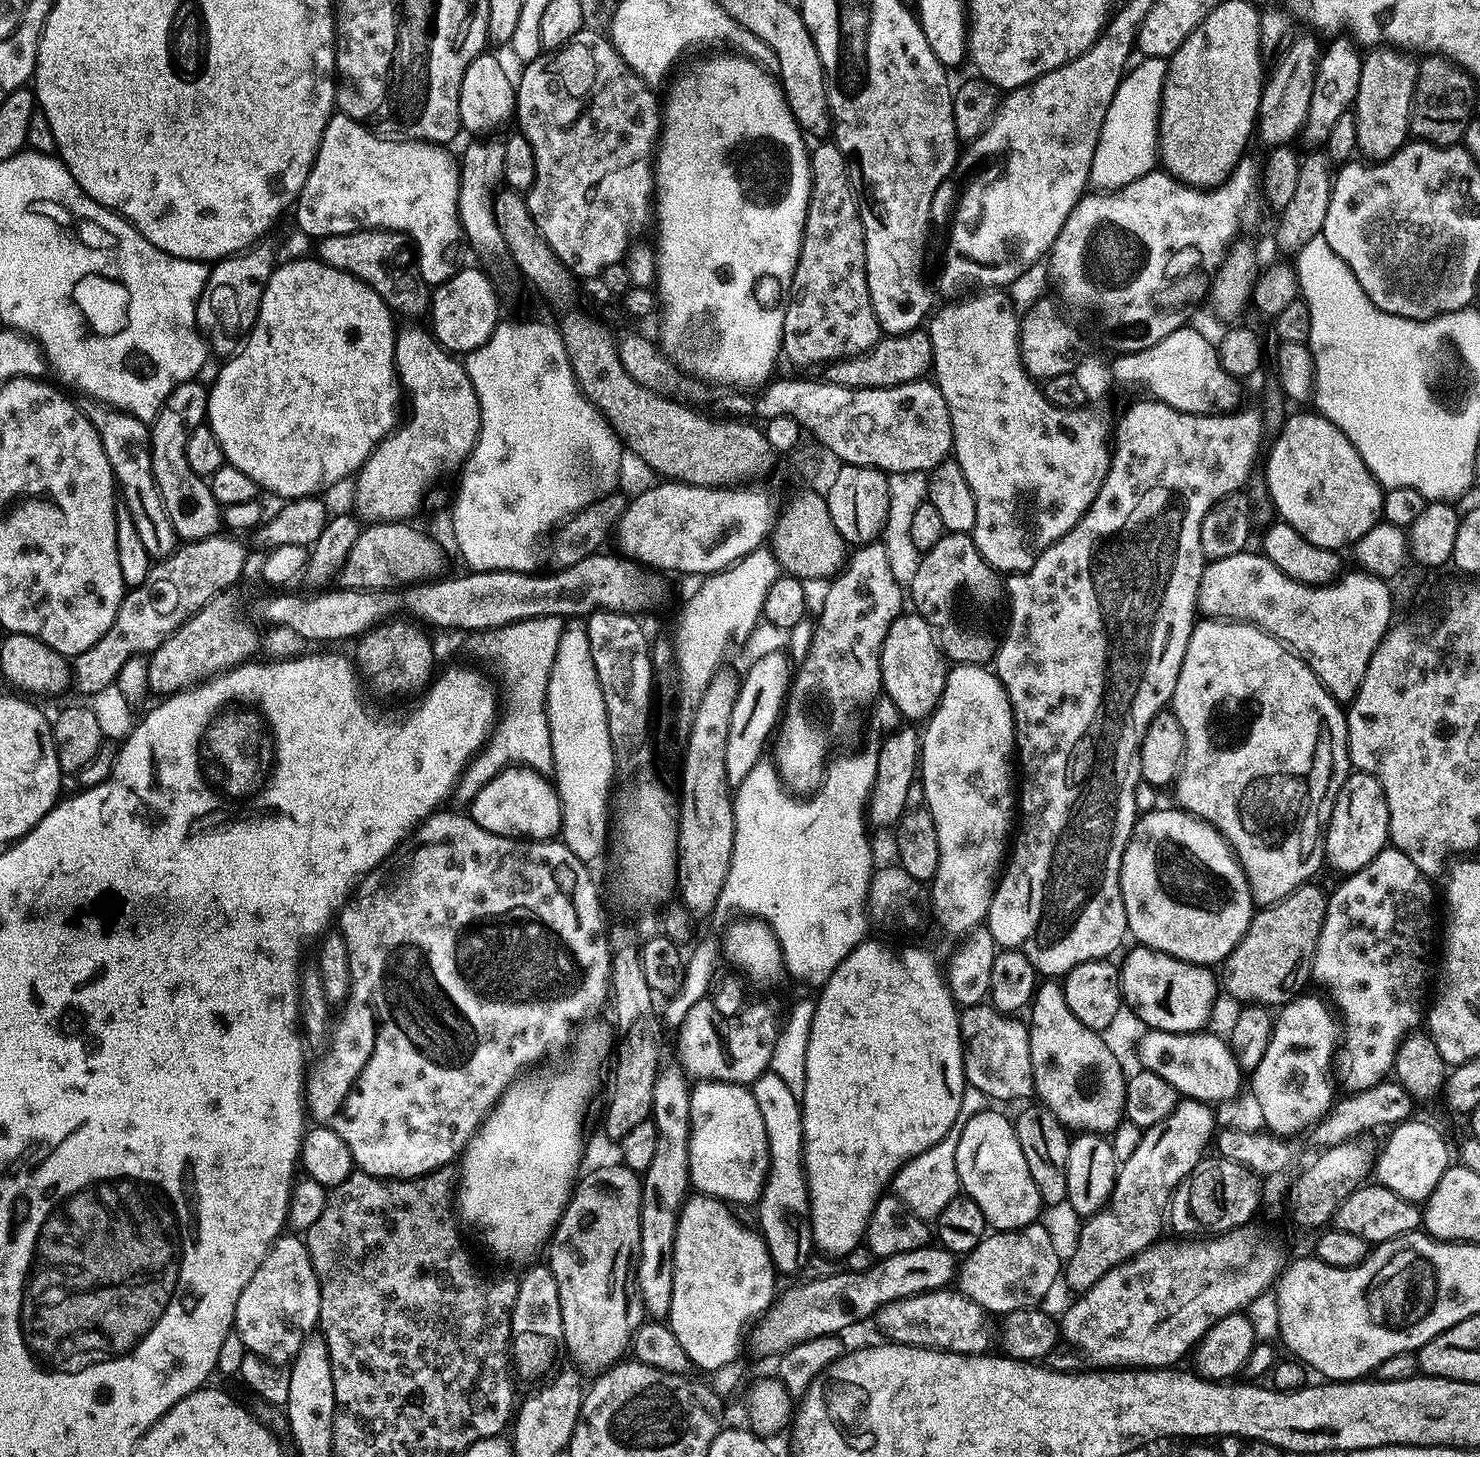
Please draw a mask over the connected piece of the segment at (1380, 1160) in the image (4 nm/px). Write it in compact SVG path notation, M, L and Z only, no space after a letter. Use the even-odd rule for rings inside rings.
M1409 1118L1391 1129L1388 1141L1383 1141L1376 1158L1374 1176L1384 1187L1398 1194L1403 1200L1423 1202L1438 1186L1438 1178L1450 1167L1448 1144L1432 1124Z

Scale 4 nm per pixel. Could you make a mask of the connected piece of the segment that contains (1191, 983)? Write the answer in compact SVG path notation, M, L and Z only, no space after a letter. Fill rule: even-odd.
M1132 946L1125 958L1124 964L1119 965L1120 990L1122 1000L1136 1011L1136 1016L1142 1023L1148 1024L1149 1029L1157 1032L1199 1032L1209 1027L1212 1008L1218 997L1218 980L1212 977L1213 969L1203 964L1191 964L1165 952L1155 952L1152 948Z

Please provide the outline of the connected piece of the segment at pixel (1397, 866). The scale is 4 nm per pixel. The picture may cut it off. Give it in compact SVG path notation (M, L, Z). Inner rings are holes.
M1385 846L1369 864L1362 866L1356 872L1345 875L1341 880L1344 881L1328 896L1328 909L1326 910L1326 918L1322 922L1322 930L1314 954L1311 979L1313 981L1317 980L1328 991L1329 997L1327 996L1327 999L1330 1001L1331 1007L1338 1013L1338 1020L1342 1025L1342 1047L1338 1052L1338 1068L1340 1064L1340 1080L1344 1083L1345 1088L1343 1091L1349 1094L1364 1091L1368 1087L1374 1087L1377 1083L1383 1081L1393 1071L1396 1052L1400 1045L1404 1043L1405 1037L1413 1030L1421 1027L1422 1017L1426 1012L1424 995L1428 992L1428 971L1432 968L1432 939L1435 936L1437 939L1438 924L1436 928L1436 908L1432 905L1433 881L1421 874L1418 866L1414 866L1414 862L1410 862L1407 854L1400 852L1397 848Z

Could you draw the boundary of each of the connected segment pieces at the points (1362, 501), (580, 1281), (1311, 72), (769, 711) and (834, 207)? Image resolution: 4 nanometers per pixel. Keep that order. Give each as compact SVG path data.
M1293 411L1275 435L1276 442L1268 458L1267 495L1275 515L1283 523L1294 526L1294 530L1298 530L1302 538L1314 542L1314 546L1340 550L1343 549L1343 544L1355 544L1358 538L1362 538L1362 534L1366 534L1366 530L1378 523L1384 493L1346 434L1342 434L1342 430L1338 430L1338 426L1331 424L1325 416L1312 412Z
M623 1163L585 1171L575 1185L556 1231L550 1237L546 1263L558 1282L563 1347L568 1348L577 1369L585 1368L588 1372L600 1374L621 1363L625 1359L624 1351L627 1348L629 1351L642 1324L642 1305L636 1287L636 1263L640 1260L641 1202L641 1177Z
M1296 40L1290 44L1283 49L1279 57L1281 60L1277 62L1272 77L1270 74L1264 81L1264 87L1260 89L1260 105L1256 115L1254 136L1255 139L1260 139L1268 150L1293 143L1292 138L1295 134L1297 137L1308 113L1310 94L1314 94L1318 52L1304 40Z
M764 652L748 668L748 673L743 673L740 681L740 693L738 702L734 702L734 714L730 714L730 734L726 738L726 778L729 785L738 786L754 770L754 766L761 763L760 751L769 743L770 737L778 727L778 721L782 715L784 701L788 695L788 689L794 675L794 664L788 661L784 652Z
M834 142L817 144L820 145L813 147L808 157L812 189L800 261L792 275L784 306L782 356L800 368L812 368L823 360L839 362L863 356L882 336L870 302L864 227L852 179L848 176L848 159Z

